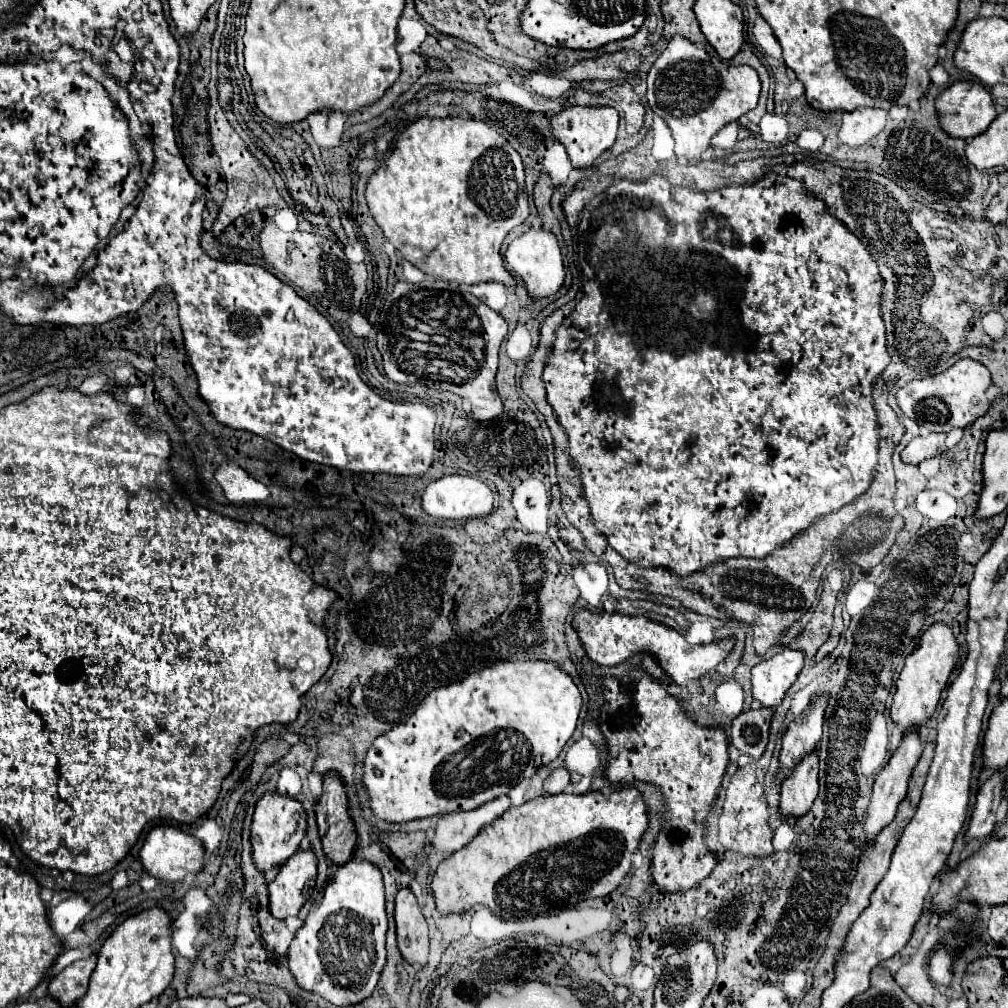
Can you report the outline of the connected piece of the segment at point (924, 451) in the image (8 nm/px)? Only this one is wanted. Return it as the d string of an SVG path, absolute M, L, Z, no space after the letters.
M930 433L924 439L912 439L902 451L902 461L910 463L910 465L918 465L924 459L932 459L932 457L940 455L946 449L944 439L946 439L946 435L942 435L942 433Z

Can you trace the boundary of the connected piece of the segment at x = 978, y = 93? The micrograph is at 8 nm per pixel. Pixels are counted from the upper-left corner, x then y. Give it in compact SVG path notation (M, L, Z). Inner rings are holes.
M956 81L950 87L946 87L936 97L936 113L938 113L938 121L942 121L942 129L946 129L950 137L962 137L962 139L972 139L980 135L982 131L988 129L988 125L996 117L988 89L976 81Z

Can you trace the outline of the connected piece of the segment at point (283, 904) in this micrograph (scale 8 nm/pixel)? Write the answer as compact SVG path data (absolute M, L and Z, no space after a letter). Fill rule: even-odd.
M314 849L298 851L290 861L280 865L278 875L268 885L270 911L278 919L298 915L302 905L308 901L318 873L318 857Z

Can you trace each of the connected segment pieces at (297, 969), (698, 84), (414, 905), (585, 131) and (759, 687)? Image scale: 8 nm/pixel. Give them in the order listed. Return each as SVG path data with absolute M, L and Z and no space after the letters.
M366 859L360 863L348 861L344 865L332 865L320 907L310 909L304 925L296 931L294 941L290 945L290 951L288 951L290 971L296 977L300 987L320 993L324 999L328 999L330 1003L338 1007L358 1003L374 991L378 977L382 973L382 967L386 963L386 949L384 949L386 929L388 929L386 899L384 899L380 869Z
M672 37L668 47L656 59L648 73L648 103L670 127L676 147L674 153L688 153L692 159L710 147L710 139L730 121L738 121L740 115L756 107L760 95L758 73L750 65L730 65L706 49L686 41L684 37Z
M410 887L396 895L396 933L398 949L408 963L424 965L428 961L428 925Z
M610 105L606 107L566 107L560 113L552 117L552 133L554 137L566 147L568 157L574 167L588 167L596 161L598 155L602 155L606 149L610 149L616 141L618 131L618 111Z
M780 651L752 669L752 697L762 707L778 707L804 665L800 651Z

